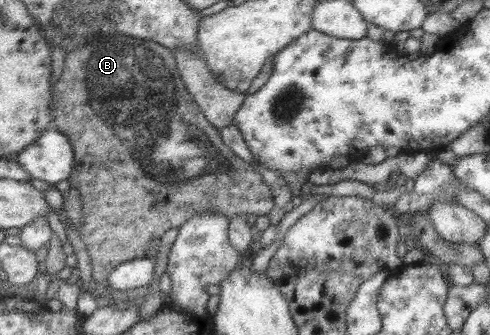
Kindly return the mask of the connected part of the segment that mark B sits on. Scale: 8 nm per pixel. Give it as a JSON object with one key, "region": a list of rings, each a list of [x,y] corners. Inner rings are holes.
{"region":[[[115,35],[105,39],[105,43],[95,41],[84,44],[84,47],[74,49],[64,57],[62,73],[59,79],[52,85],[52,102],[50,114],[52,126],[69,139],[74,154],[74,165],[68,182],[71,189],[75,190],[81,199],[81,221],[79,228],[80,240],[90,257],[92,282],[97,285],[107,286],[109,273],[120,263],[135,258],[145,258],[151,253],[151,241],[160,238],[164,231],[171,227],[182,226],[189,221],[194,214],[217,213],[225,215],[228,219],[235,215],[255,214],[267,216],[274,207],[273,195],[269,185],[263,181],[263,177],[253,169],[252,163],[247,163],[236,157],[229,147],[226,147],[220,139],[220,131],[213,127],[200,112],[198,105],[188,94],[177,71],[173,52],[165,49],[151,49],[147,51],[146,39],[131,38],[127,35]]]}

